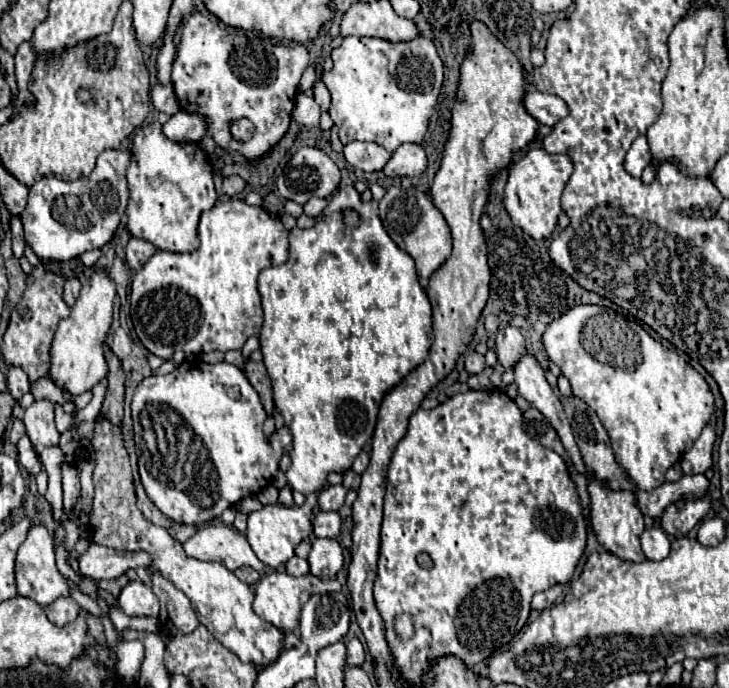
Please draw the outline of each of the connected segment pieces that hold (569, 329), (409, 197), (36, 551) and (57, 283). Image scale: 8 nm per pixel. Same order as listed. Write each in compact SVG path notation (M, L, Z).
M577 305L555 319L545 335L543 347L551 361L561 367L569 379L573 395L585 399L595 409L605 431L609 433L615 461L625 469L627 479L643 491L651 491L665 483L667 469L683 457L695 443L701 429L713 415L713 393L699 371L695 371L677 351L665 349L639 323L635 327L613 309L603 305Z
M389 187L385 197L379 201L379 217L395 245L413 257L421 285L427 287L431 273L435 273L435 269L439 269L439 265L443 265L443 261L451 257L451 233L445 217L439 213L439 209L435 209L429 195L413 187Z
M33 525L27 533L27 539L19 547L17 561L15 561L15 581L17 581L17 593L37 601L39 605L49 605L59 597L69 595L69 585L65 583L63 575L55 567L53 535L43 525Z
M37 265L27 275L27 287L21 301L11 311L11 321L1 343L1 355L7 365L17 365L29 375L29 383L35 383L49 373L49 349L57 323L69 317L69 305L63 301L63 283L65 279L57 273L47 271L43 265Z

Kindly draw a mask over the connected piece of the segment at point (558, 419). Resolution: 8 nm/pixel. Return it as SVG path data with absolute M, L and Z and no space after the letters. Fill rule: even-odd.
M525 353L513 371L515 371L515 385L517 385L519 395L525 397L531 403L531 407L541 411L547 417L547 421L555 427L555 431L557 431L557 435L559 435L559 439L561 439L561 443L563 443L563 447L571 459L571 467L577 473L587 473L583 457L581 457L579 447L575 443L571 425L567 423L567 417L563 413L561 401L553 393L551 385L547 383L547 379L543 375L543 367L539 365L539 361L533 355Z

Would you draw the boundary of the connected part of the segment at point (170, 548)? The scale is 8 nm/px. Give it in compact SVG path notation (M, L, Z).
M105 417L95 421L93 429L95 469L93 469L93 505L89 513L91 541L121 551L145 551L151 555L147 569L157 571L181 589L191 601L199 623L203 623L229 651L233 651L243 663L257 663L261 667L271 665L283 651L283 633L271 623L259 619L253 611L253 589L239 581L233 571L223 563L205 563L183 553L183 545L171 537L171 533L159 525L147 521L137 507L133 489L133 475L129 457L121 439L121 427L111 425Z

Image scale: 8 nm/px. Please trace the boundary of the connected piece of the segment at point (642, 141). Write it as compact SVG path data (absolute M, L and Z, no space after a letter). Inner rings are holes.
M641 135L633 141L631 149L627 151L627 157L625 157L625 171L631 175L631 177L641 177L643 169L649 165L651 161L651 155L649 155L649 145L647 145L647 139Z

